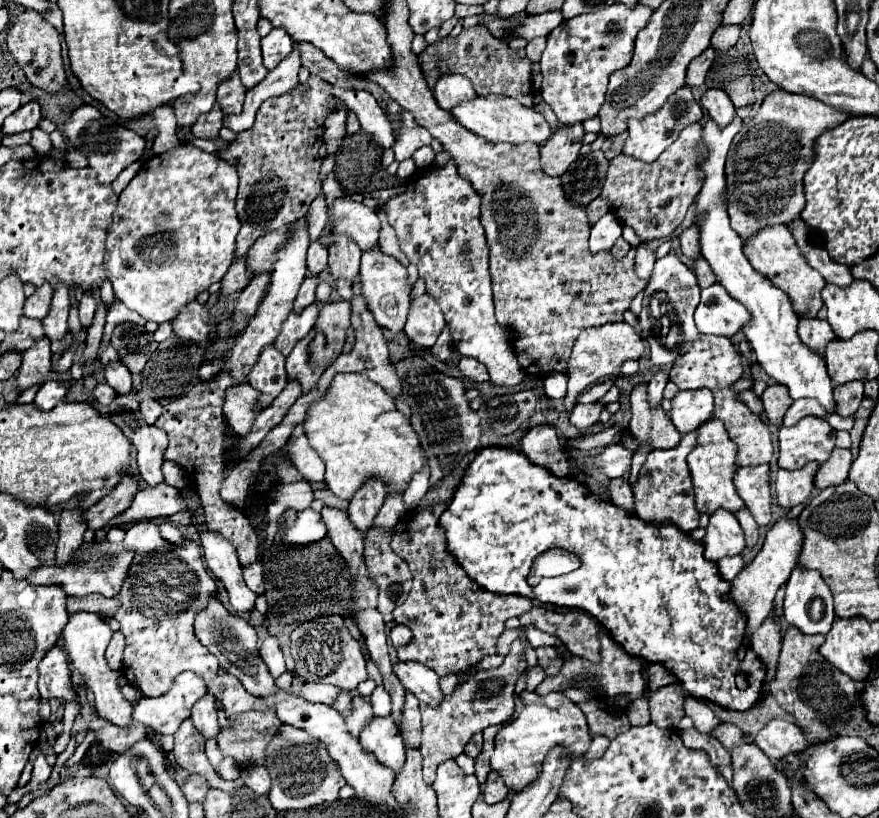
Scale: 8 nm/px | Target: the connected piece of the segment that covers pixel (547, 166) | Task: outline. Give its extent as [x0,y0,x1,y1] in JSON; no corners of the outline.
[540,124,582,176]

